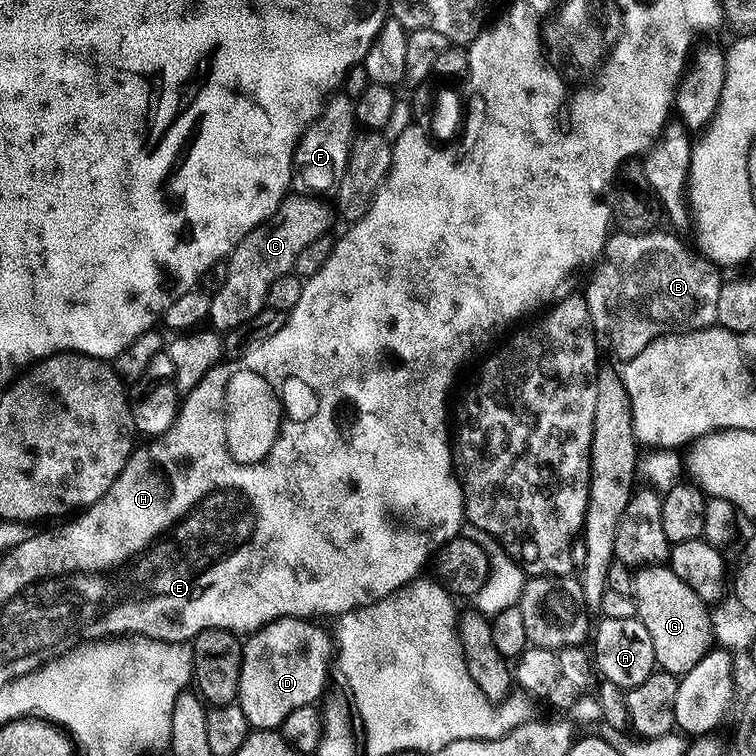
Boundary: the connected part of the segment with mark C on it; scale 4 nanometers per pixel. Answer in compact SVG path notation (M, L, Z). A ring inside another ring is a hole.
M289 194L274 210L266 222L262 222L227 257L226 280L216 292L211 293L210 314L207 323L217 333L235 332L247 326L255 316L261 315L266 308L266 294L270 294L270 285L277 278L289 275L298 262L298 254L314 238L329 235L334 212L324 205L323 199L315 196L297 196Z

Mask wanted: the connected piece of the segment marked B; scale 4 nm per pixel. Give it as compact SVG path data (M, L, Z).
M663 230L642 234L630 234L617 231L609 235L604 244L600 259L591 269L588 289L582 297L588 303L590 323L597 333L609 332L612 352L620 356L621 361L634 358L646 350L659 336L670 336L682 332L694 332L701 328L710 328L717 323L718 294L722 277L707 259L695 260L684 249L684 244L676 236Z

